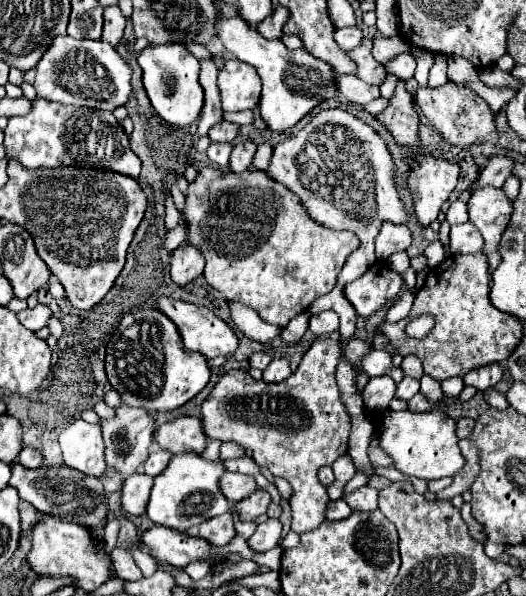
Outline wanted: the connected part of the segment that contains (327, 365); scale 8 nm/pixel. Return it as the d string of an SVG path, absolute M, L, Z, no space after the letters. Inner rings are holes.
M318 339L304 353L304 359L298 365L298 369L286 381L280 381L276 385L254 381L248 375L248 371L242 369L226 371L218 379L212 395L200 407L202 431L206 431L208 439L218 439L222 443L232 441L242 445L244 449L250 451L250 457L260 467L266 467L274 477L282 477L290 483L294 489L294 495L290 499L292 511L290 529L296 533L312 531L326 519L324 511L330 499L324 485L318 481L318 469L324 465L332 465L340 455L348 451L348 433L352 425L346 407L340 401L340 391L334 379L338 357L340 357L340 343L336 339Z

